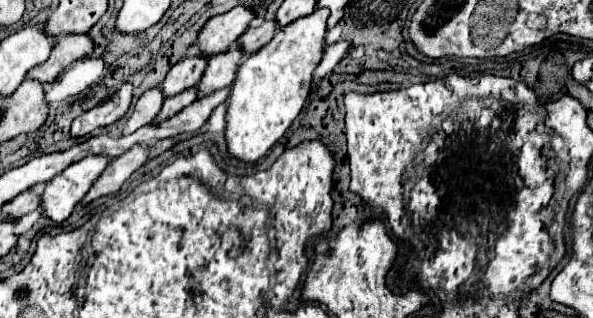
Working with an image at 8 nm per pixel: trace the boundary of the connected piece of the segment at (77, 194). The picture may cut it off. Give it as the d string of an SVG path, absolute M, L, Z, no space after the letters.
M88 155L48 181L48 187L42 193L44 215L56 223L68 219L74 207L90 191L92 183L96 183L104 173L108 163L112 163L112 157L108 155Z

